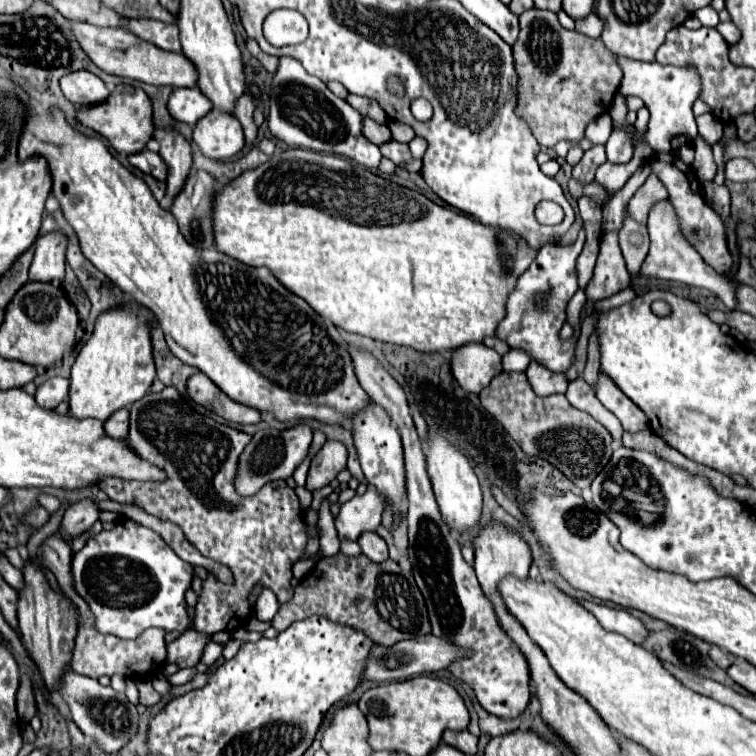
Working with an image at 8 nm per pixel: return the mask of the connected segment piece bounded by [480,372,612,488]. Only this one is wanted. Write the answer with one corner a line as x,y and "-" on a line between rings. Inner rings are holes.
502,372
500,376
496,376
492,380
492,384
488,384
488,388
484,388
484,392
480,392
480,402
504,426
504,430
512,436
512,440
528,456
538,456
538,458
548,460
552,466
556,466
578,488
590,488
592,480
602,472
602,468
608,464
608,460
612,456
612,446
610,446
612,436
608,434
608,430
600,422
596,422
590,414
570,406
570,402
566,400
564,394
546,396
546,398
536,396
532,392
524,372

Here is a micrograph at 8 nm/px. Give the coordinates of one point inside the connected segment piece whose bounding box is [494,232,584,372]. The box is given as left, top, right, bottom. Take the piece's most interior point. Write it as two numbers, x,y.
535,331

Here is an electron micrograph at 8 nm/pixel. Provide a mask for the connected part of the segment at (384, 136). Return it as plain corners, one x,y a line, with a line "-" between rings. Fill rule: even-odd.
364,116
364,120
362,120
362,134
374,144
384,144
384,142
388,142
392,138
386,124
378,124
368,116

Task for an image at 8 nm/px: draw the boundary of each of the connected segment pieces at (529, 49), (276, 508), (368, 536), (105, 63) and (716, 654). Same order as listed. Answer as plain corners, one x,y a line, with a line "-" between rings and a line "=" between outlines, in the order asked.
532,8
520,14
520,36
514,50
518,72
518,102
516,114
530,126
540,146
554,146
560,140
572,142
566,162
578,164
584,150
578,146
584,140
586,126
606,112
604,104
612,104
622,82
622,68
600,38
588,38
560,26
556,12
=
164,388
160,394
150,392
132,406
128,446
142,460
164,470
166,480
138,482
104,476
96,484
96,488
104,490
114,502
140,506
156,518
178,524
188,542
204,556
222,562
232,570
234,586
222,584
212,574
204,580
194,622
194,628
202,634
244,628
252,616
248,594
258,582
264,588
272,588
280,604
288,602
294,592
290,586
290,568
306,546
306,524
300,504
296,502
298,496
286,482
266,484
252,498
242,498
232,488
236,460
248,442
248,434
206,418
186,404
176,388
=
364,532
364,536
360,536
358,544
360,544
364,556
368,556
370,560
374,560
374,562
388,560
388,544
376,532
=
70,20
70,28
72,28
72,34
76,36
80,48
86,52
86,56
106,74
132,78
132,80
140,80
146,84
154,84
154,86
166,84
172,88
196,84
196,68
184,54
166,52
166,50
138,38
136,34
132,34
126,28
120,28
120,26
102,28
102,26
94,26
90,22
78,22
78,20
=
712,646
712,650
710,650
710,658
712,658
712,662
714,662
716,666
720,666
720,668
728,668
728,666
732,666
732,662
734,662
736,656
732,656
730,652
720,650
718,646

